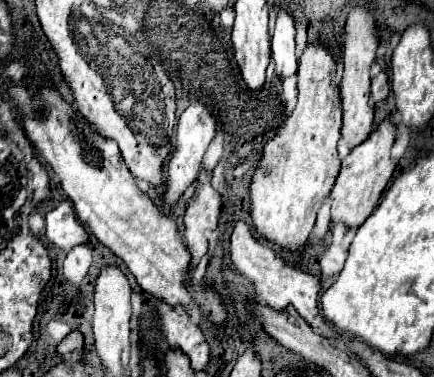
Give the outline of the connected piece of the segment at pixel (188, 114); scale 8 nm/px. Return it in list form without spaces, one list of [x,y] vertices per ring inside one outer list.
[[[192,101],[186,111],[180,115],[178,125],[176,125],[176,143],[174,149],[170,153],[170,161],[168,161],[168,177],[166,177],[166,203],[174,203],[178,201],[178,197],[188,189],[188,185],[192,181],[196,181],[198,177],[198,169],[202,163],[202,157],[212,141],[212,137],[216,135],[216,119],[210,113],[210,109],[202,103],[202,101]]]

